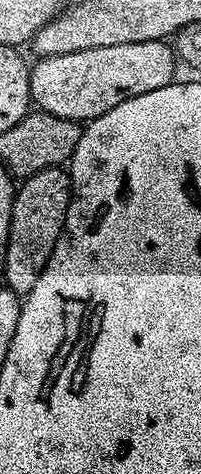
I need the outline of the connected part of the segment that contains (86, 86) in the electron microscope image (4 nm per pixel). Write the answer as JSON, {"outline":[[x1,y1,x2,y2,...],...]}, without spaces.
{"outline":[[165,40,111,44,111,48,87,48,83,52,67,52,67,56,37,58,29,72,29,97,38,111,85,124,111,112,123,100,169,85,175,78,173,62,174,47]]}

